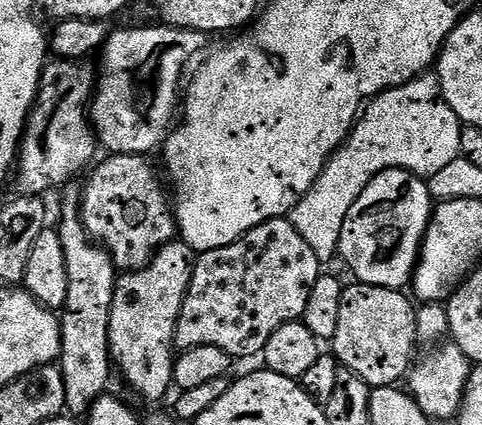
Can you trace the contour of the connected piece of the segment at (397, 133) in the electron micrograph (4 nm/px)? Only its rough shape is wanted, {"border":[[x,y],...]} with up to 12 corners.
{"border":[[438,74],[383,91],[291,210],[320,264],[385,169],[459,158]]}

